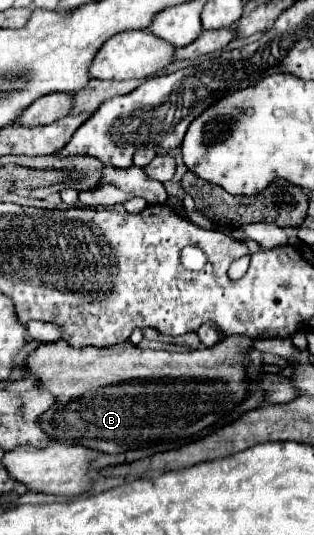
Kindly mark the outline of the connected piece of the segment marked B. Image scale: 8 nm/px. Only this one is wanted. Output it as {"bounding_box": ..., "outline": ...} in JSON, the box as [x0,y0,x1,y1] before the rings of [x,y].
{"bounding_box":[27,340,267,452],"outline":[[[65,340],[41,344],[27,360],[27,368],[31,376],[37,376],[43,382],[43,388],[55,396],[55,408],[51,406],[41,418],[41,428],[49,434],[49,438],[81,444],[101,452],[127,452],[137,448],[153,448],[153,446],[173,446],[179,448],[183,444],[191,444],[201,436],[217,432],[225,428],[229,422],[235,422],[245,412],[251,412],[263,404],[267,404],[261,386],[253,386],[247,378],[247,362],[243,350],[233,350],[235,354],[225,358],[221,364],[203,366],[197,360],[197,352],[163,352],[163,350],[143,350],[139,346],[131,346],[131,342],[115,344],[111,348],[95,348],[83,346],[75,348]]]}

